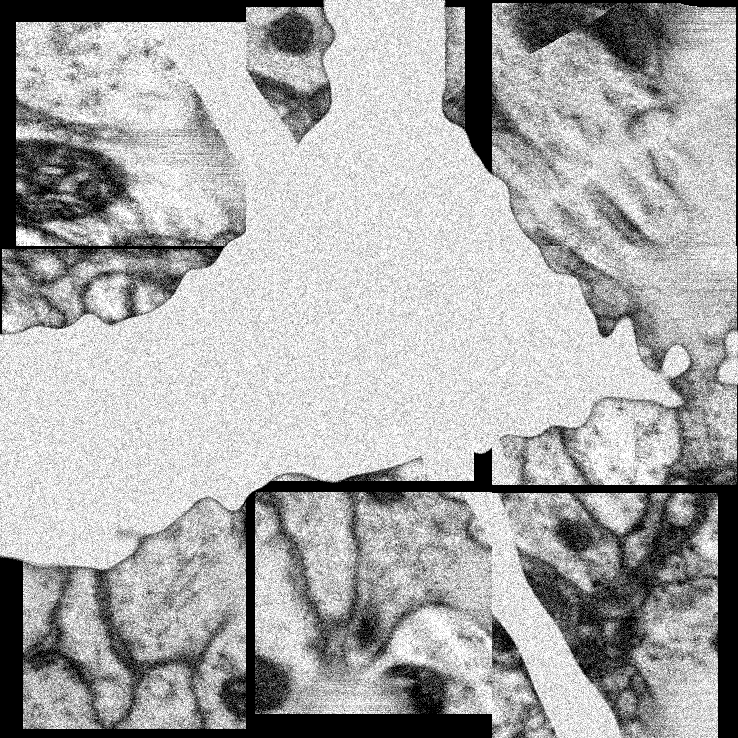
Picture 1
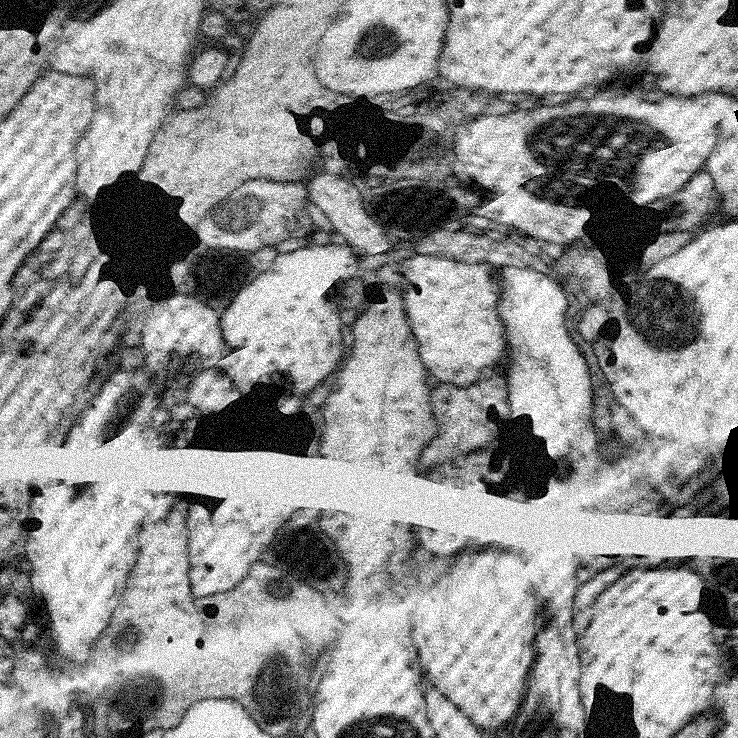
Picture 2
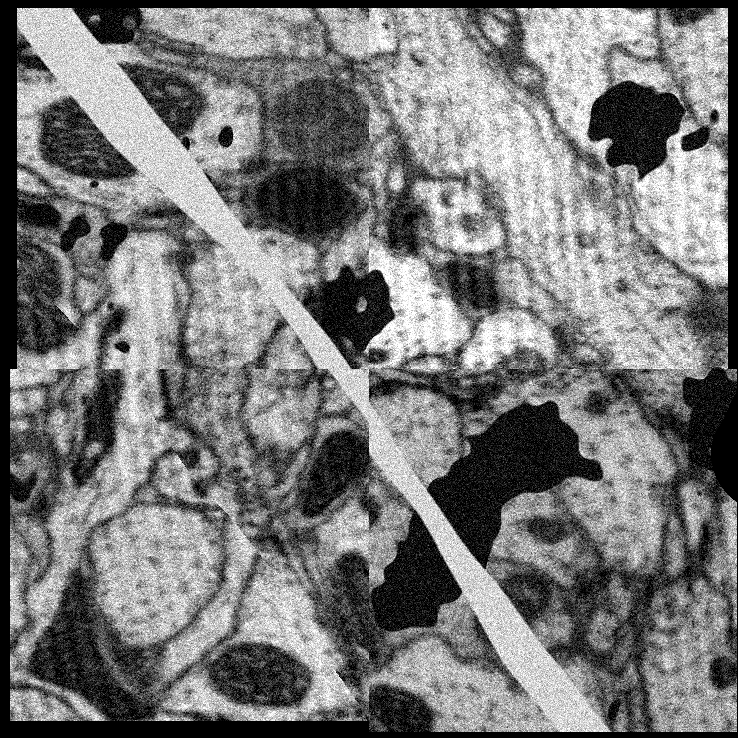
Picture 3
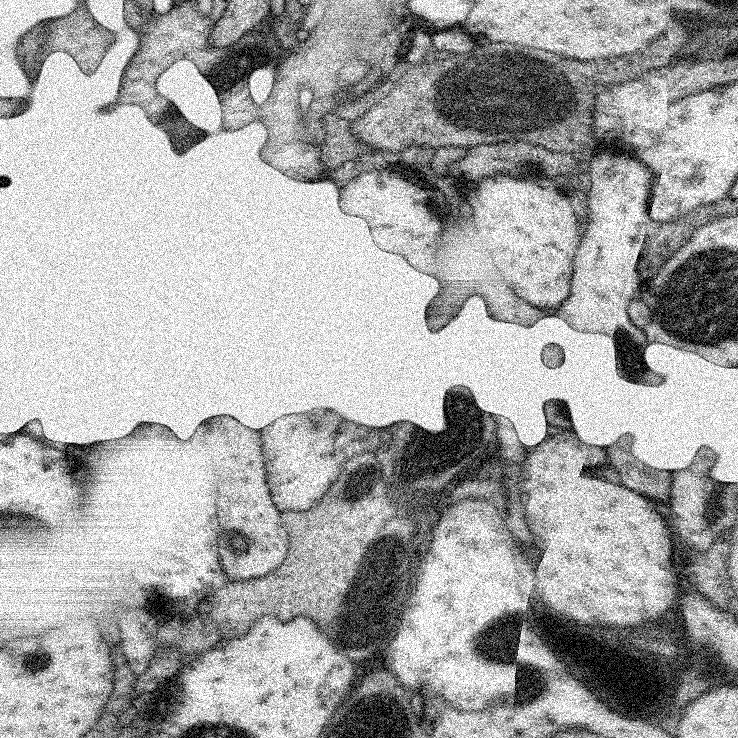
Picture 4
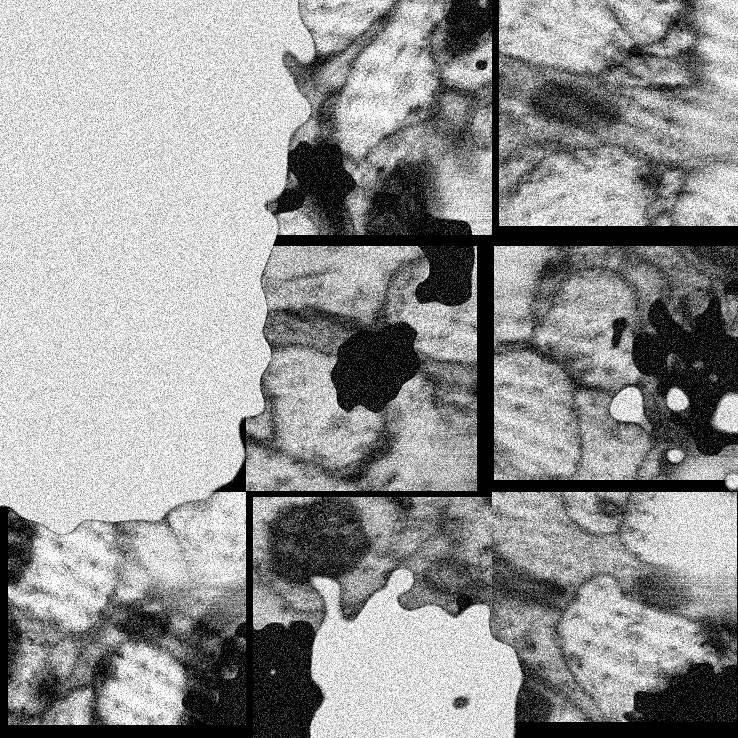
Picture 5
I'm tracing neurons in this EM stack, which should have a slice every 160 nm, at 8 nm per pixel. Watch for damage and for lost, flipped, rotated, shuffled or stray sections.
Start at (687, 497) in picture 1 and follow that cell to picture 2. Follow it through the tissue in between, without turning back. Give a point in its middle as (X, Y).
(10, 617)

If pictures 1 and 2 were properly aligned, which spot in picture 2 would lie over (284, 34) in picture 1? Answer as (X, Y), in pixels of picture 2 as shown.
(399, 42)

